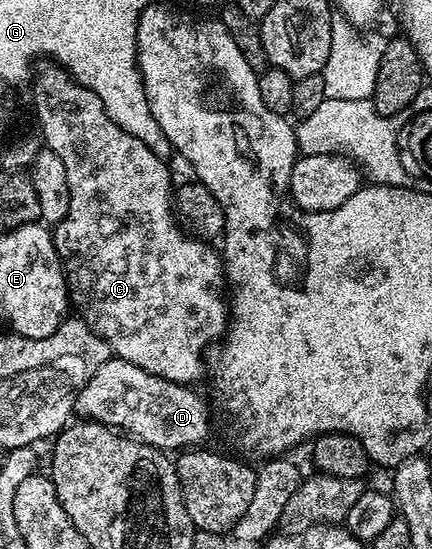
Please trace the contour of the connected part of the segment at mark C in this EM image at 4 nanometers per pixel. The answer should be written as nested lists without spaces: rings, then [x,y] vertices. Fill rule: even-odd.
[[[59,65],[44,66],[48,67],[42,68],[41,71],[39,68],[31,80],[31,82],[33,81],[32,103],[36,106],[36,119],[40,122],[40,131],[44,134],[45,141],[48,142],[45,143],[47,150],[58,153],[58,157],[62,157],[62,166],[66,168],[66,185],[70,197],[70,209],[63,221],[55,224],[52,240],[63,262],[69,288],[73,292],[80,291],[81,297],[84,298],[82,318],[94,334],[106,341],[106,345],[112,350],[115,358],[132,362],[134,365],[146,369],[146,373],[156,374],[166,381],[185,385],[195,384],[195,379],[204,371],[204,350],[212,342],[215,344],[230,326],[230,303],[226,298],[226,264],[221,252],[217,248],[216,252],[208,244],[211,242],[189,233],[178,222],[177,216],[174,214],[172,175],[168,172],[167,165],[163,163],[165,160],[153,153],[145,143],[138,141],[138,137],[134,137],[130,133],[126,133],[126,129],[114,125],[114,121],[108,116],[102,101],[98,101],[95,93],[83,87],[77,79],[73,79],[63,67]]]

